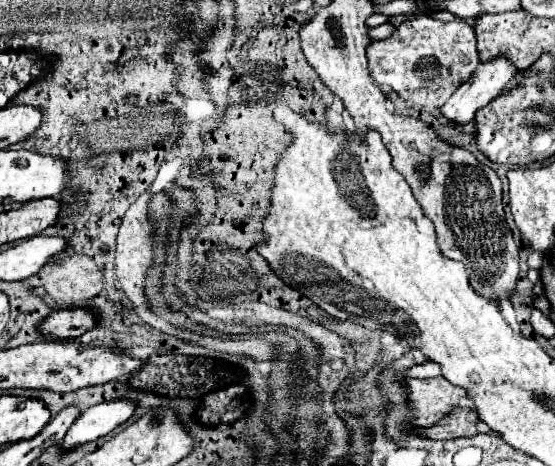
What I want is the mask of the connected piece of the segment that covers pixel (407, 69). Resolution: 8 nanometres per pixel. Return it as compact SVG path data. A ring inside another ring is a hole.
M417 16L403 22L393 36L373 42L367 50L369 70L379 86L395 90L403 100L417 108L441 108L479 64L477 36L465 22L443 22Z

